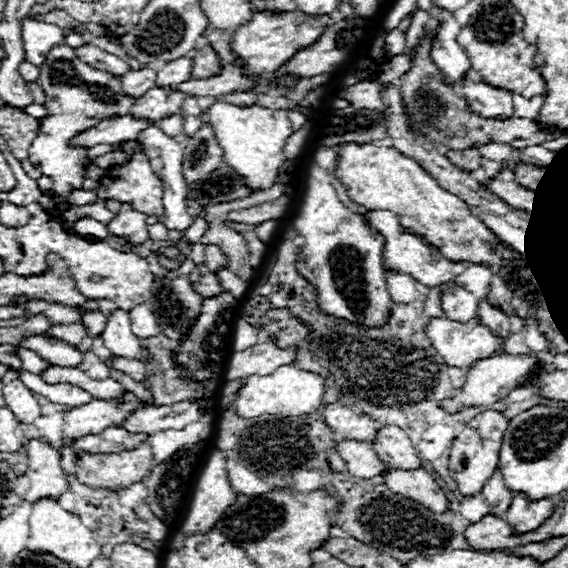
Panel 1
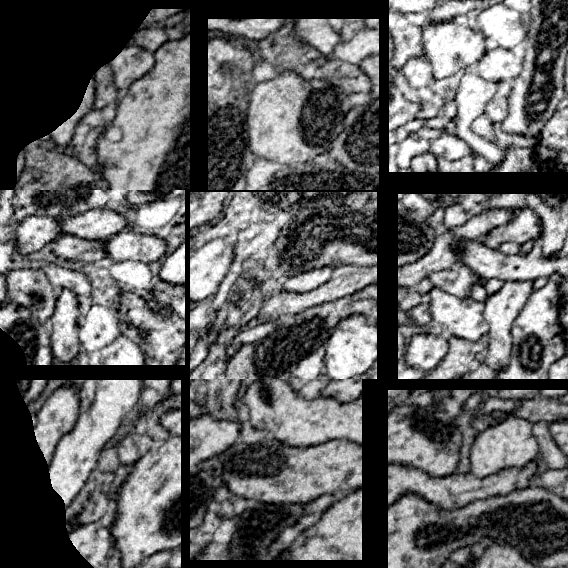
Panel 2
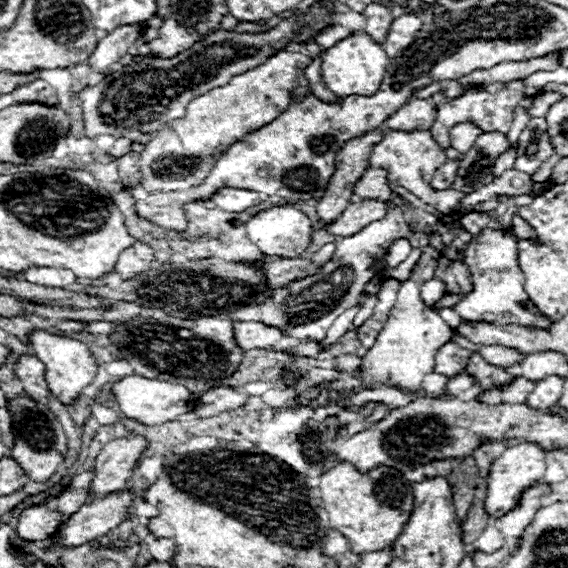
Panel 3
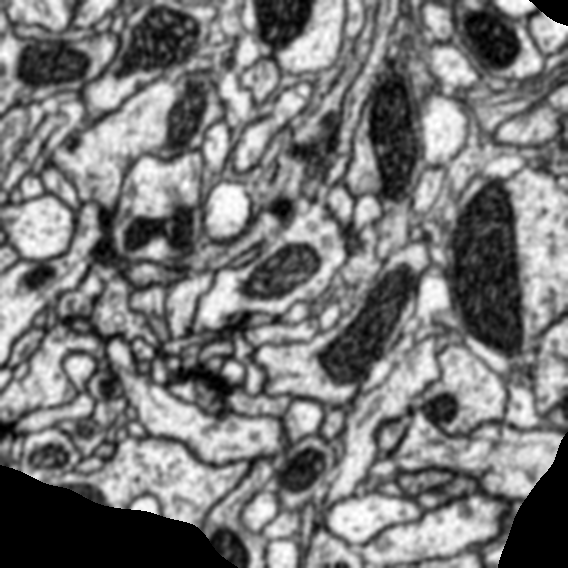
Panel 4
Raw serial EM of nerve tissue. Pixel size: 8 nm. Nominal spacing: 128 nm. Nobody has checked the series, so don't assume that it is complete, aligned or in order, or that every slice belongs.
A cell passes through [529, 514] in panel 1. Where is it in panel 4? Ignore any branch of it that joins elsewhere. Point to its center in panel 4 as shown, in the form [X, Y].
[551, 26]

